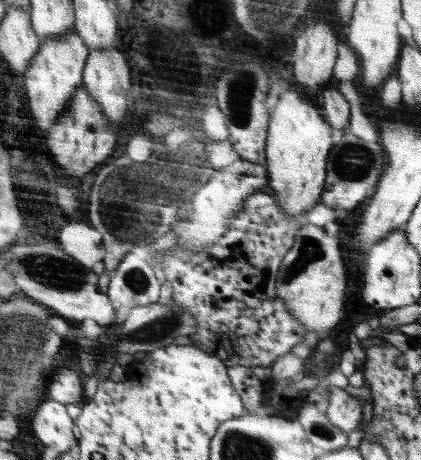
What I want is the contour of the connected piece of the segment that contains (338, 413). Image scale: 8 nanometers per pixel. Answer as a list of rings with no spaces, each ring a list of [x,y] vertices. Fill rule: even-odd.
[[[330,387],[329,393],[328,421],[347,434],[352,432],[362,418],[362,406],[358,404],[358,398],[352,398],[342,388]]]

